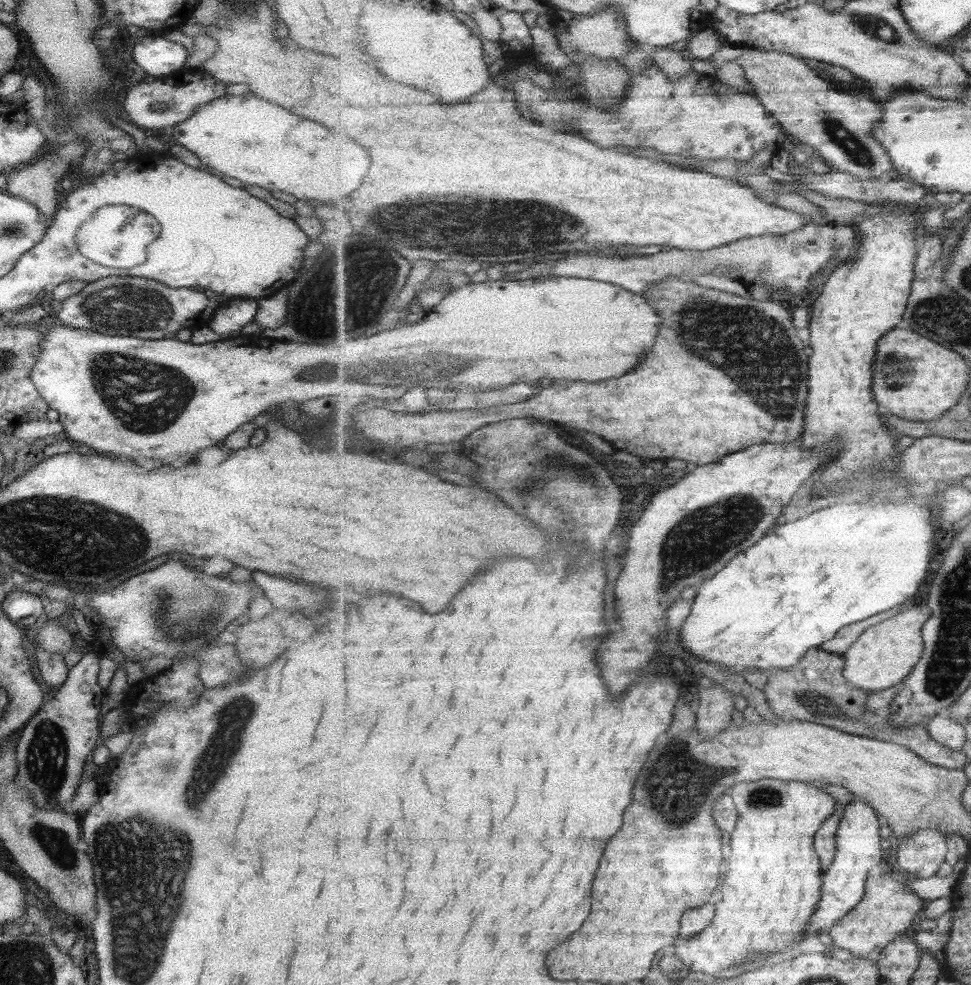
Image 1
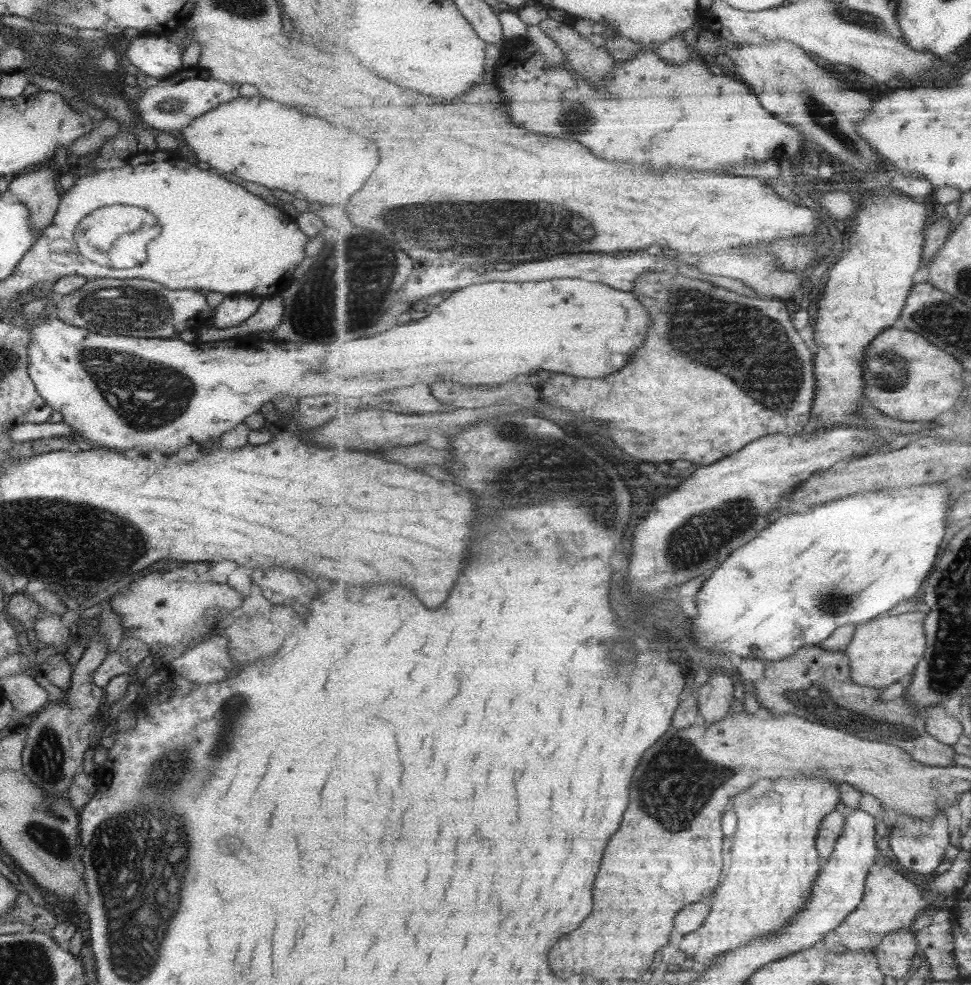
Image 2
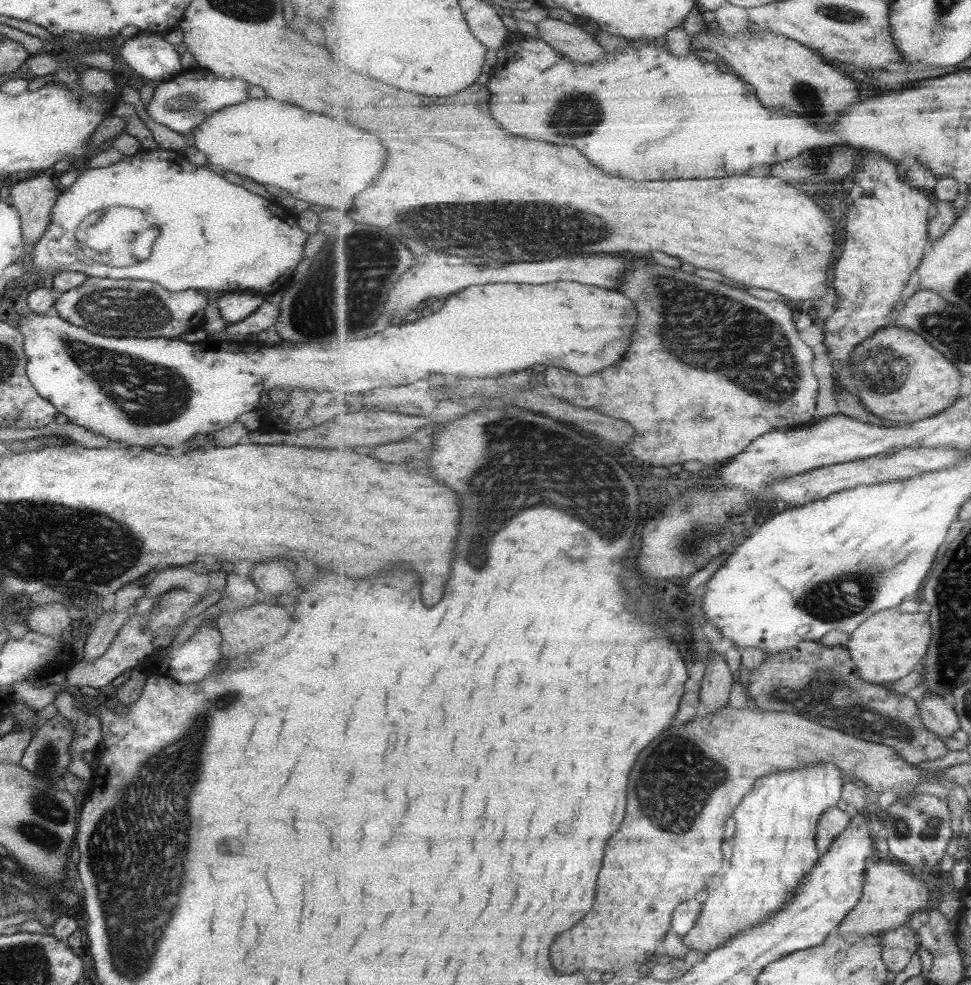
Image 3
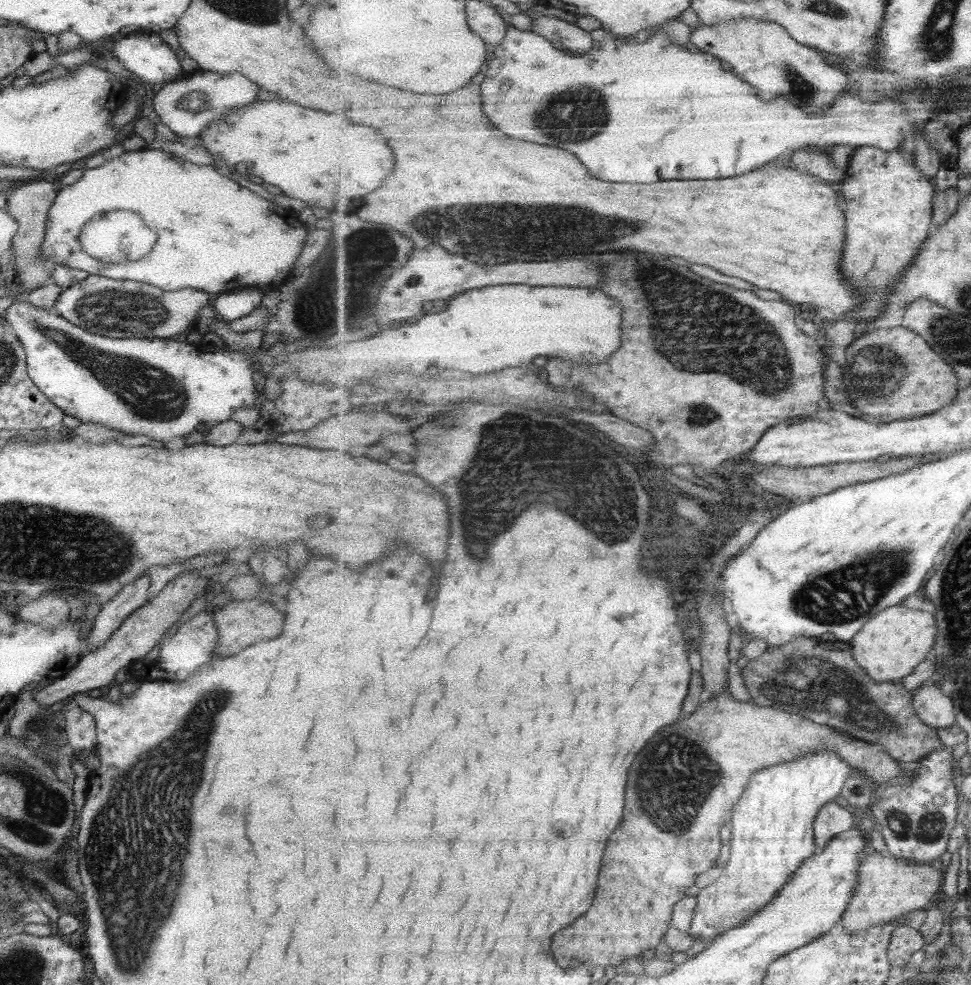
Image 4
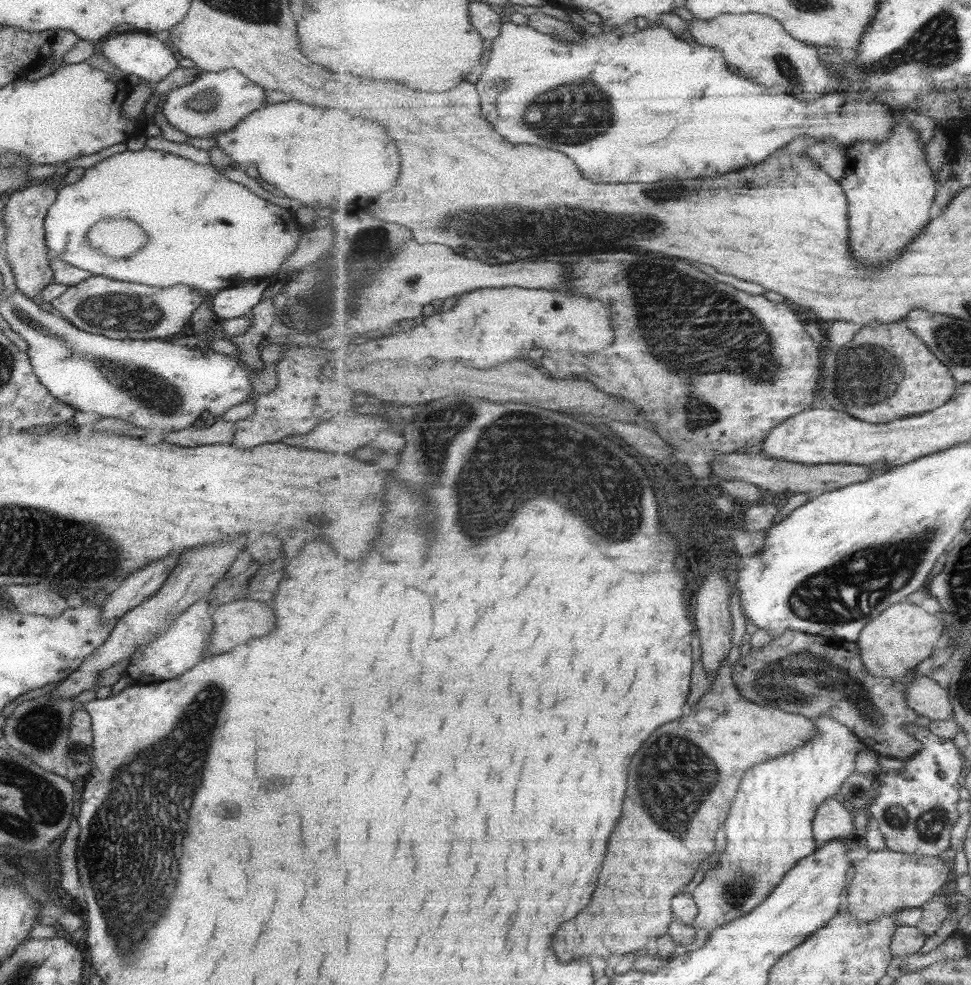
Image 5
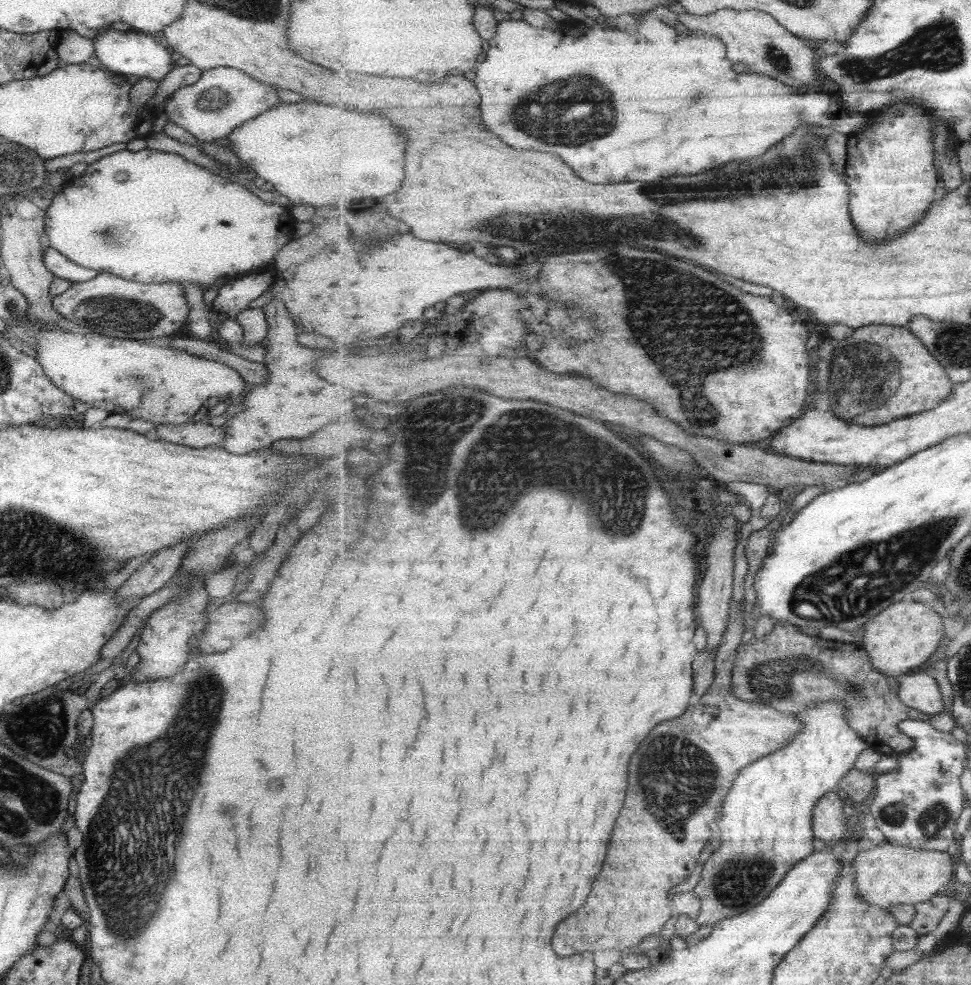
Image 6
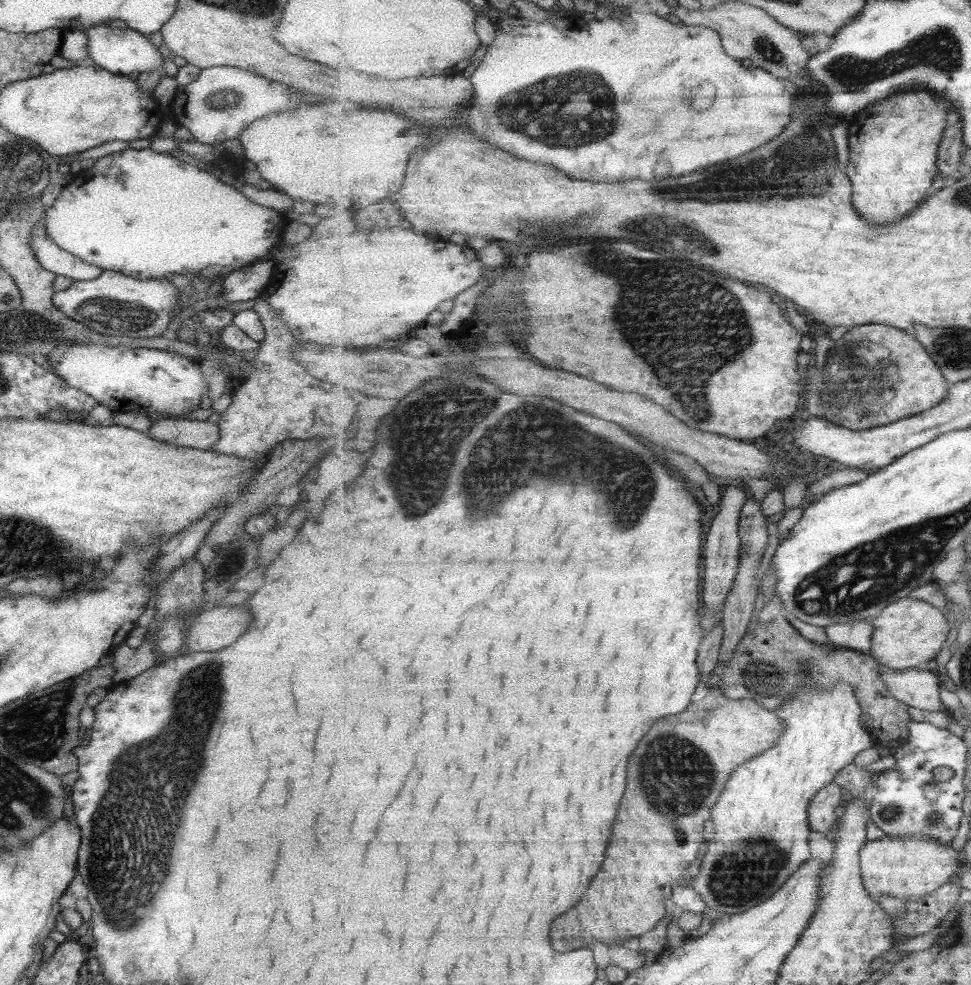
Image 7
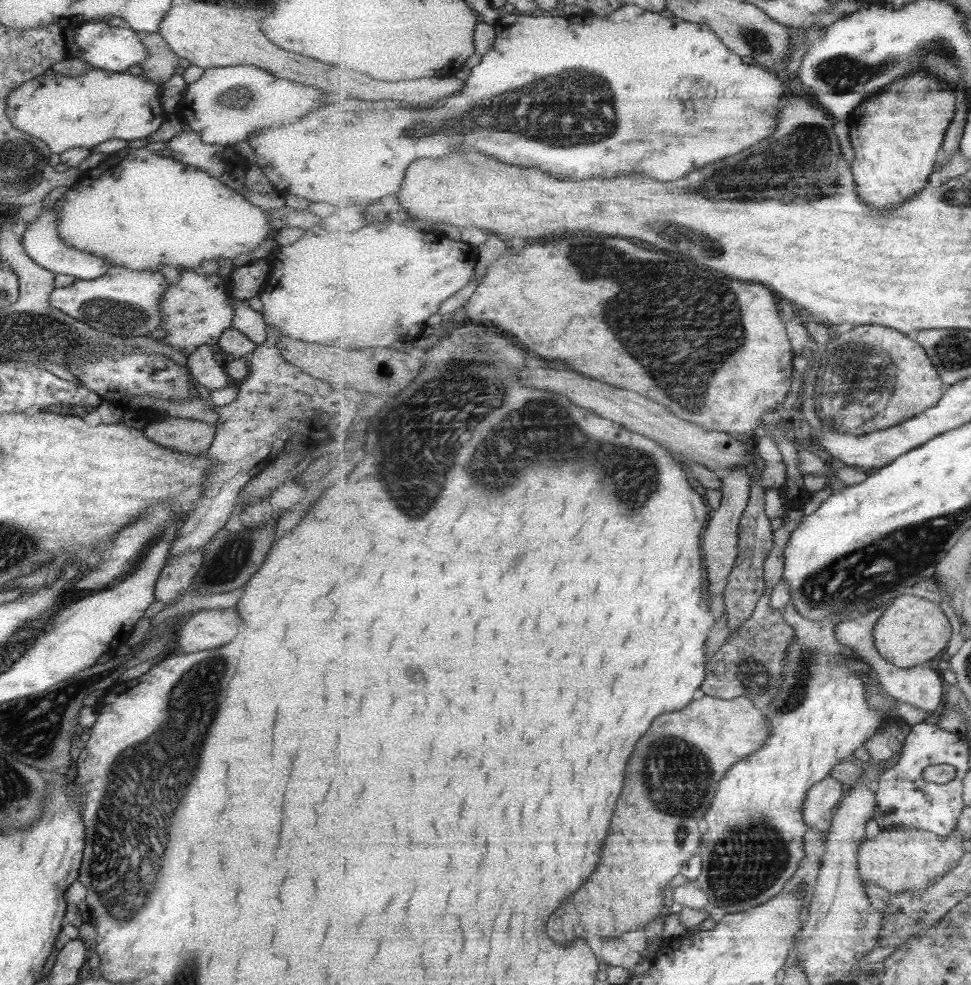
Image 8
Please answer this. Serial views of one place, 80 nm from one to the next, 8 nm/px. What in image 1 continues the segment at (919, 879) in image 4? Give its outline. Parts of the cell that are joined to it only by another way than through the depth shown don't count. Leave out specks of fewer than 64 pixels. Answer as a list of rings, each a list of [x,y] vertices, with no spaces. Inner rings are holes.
[[[898,870],[889,876],[879,876],[879,878],[869,878],[867,882],[867,892],[865,898],[845,917],[838,920],[831,928],[830,938],[833,940],[833,946],[838,949],[844,948],[850,951],[855,958],[874,960],[878,963],[881,953],[900,935],[910,930],[911,924],[918,918],[923,910],[925,903],[923,898],[915,894],[901,879],[897,879],[900,874]]]

